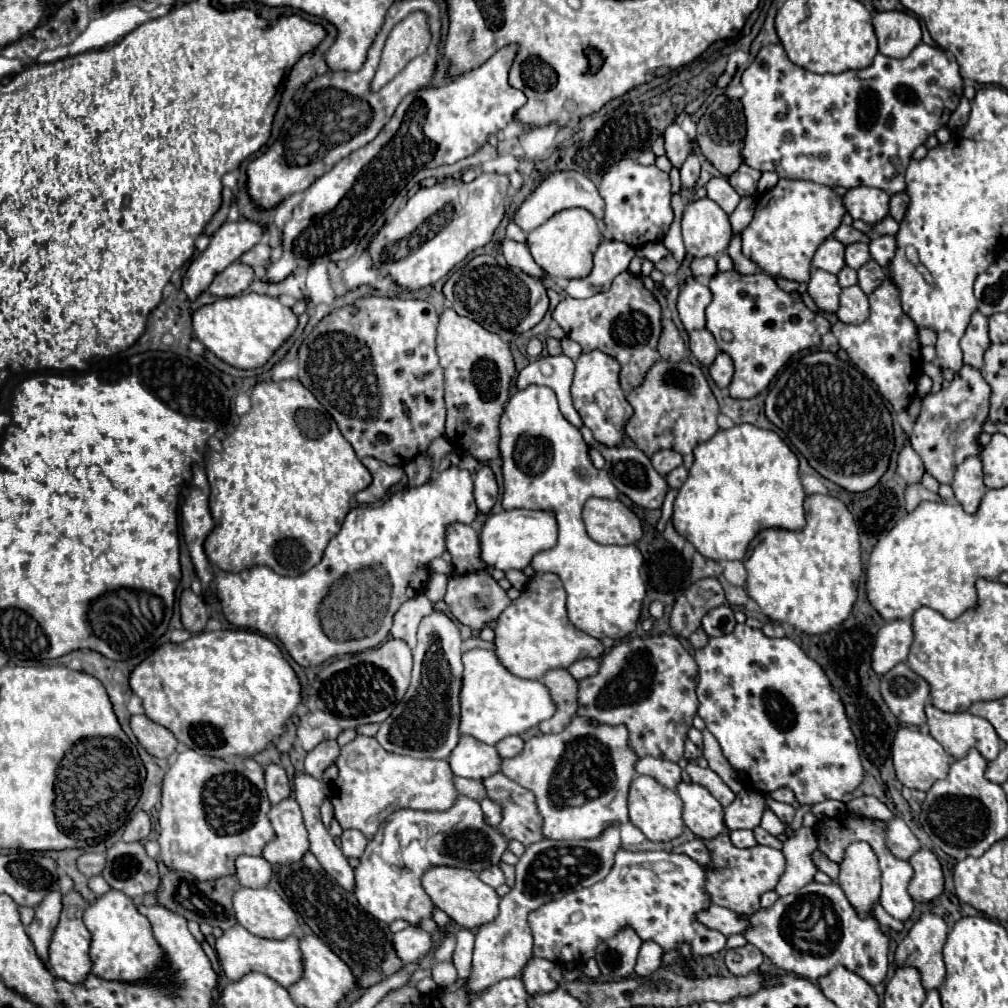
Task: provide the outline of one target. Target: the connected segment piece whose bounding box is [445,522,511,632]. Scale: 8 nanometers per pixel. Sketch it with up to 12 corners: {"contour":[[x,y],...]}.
{"contour":[[449,524],[445,602],[475,632],[509,604],[479,558],[479,534]]}

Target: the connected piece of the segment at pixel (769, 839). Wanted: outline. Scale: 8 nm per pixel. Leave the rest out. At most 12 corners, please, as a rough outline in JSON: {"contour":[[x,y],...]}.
{"contour":[[760,826],[753,832],[758,844],[782,849],[783,843]]}

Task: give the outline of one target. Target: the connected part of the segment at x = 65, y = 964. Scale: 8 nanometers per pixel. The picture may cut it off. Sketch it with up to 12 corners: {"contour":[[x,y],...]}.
{"contour":[[63,896],[61,920],[49,944],[57,978],[83,982],[91,970],[85,900]]}

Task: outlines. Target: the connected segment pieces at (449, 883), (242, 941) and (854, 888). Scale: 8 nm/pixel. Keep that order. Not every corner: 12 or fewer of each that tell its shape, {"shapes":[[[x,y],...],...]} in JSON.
{"shapes":[[[431,866],[421,884],[463,928],[497,916],[499,896],[467,868]],[[227,928],[215,950],[229,980],[261,972],[289,988],[303,972],[297,936]],[[867,842],[847,846],[839,886],[861,916],[881,892],[879,860]]]}

